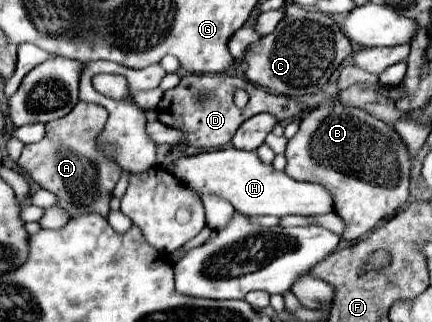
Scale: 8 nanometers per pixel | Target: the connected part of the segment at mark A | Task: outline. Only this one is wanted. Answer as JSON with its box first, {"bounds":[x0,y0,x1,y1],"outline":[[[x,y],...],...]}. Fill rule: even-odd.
{"bounds":[17,102,121,216],"outline":[[[77,102],[77,106],[59,120],[47,124],[47,134],[35,144],[27,144],[17,164],[27,172],[41,188],[59,196],[59,206],[65,208],[71,216],[83,212],[97,212],[107,216],[111,192],[121,176],[119,164],[105,158],[97,146],[95,136],[107,122],[107,110],[99,104]]]}

